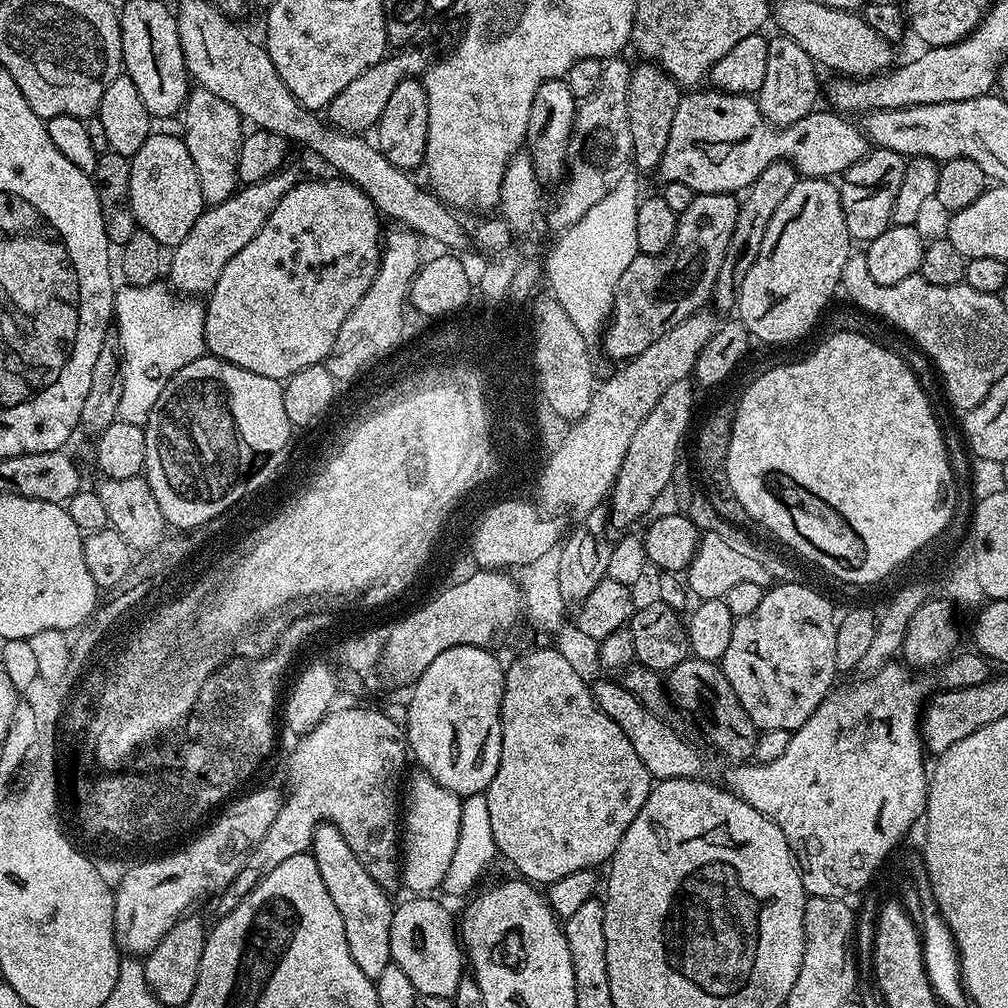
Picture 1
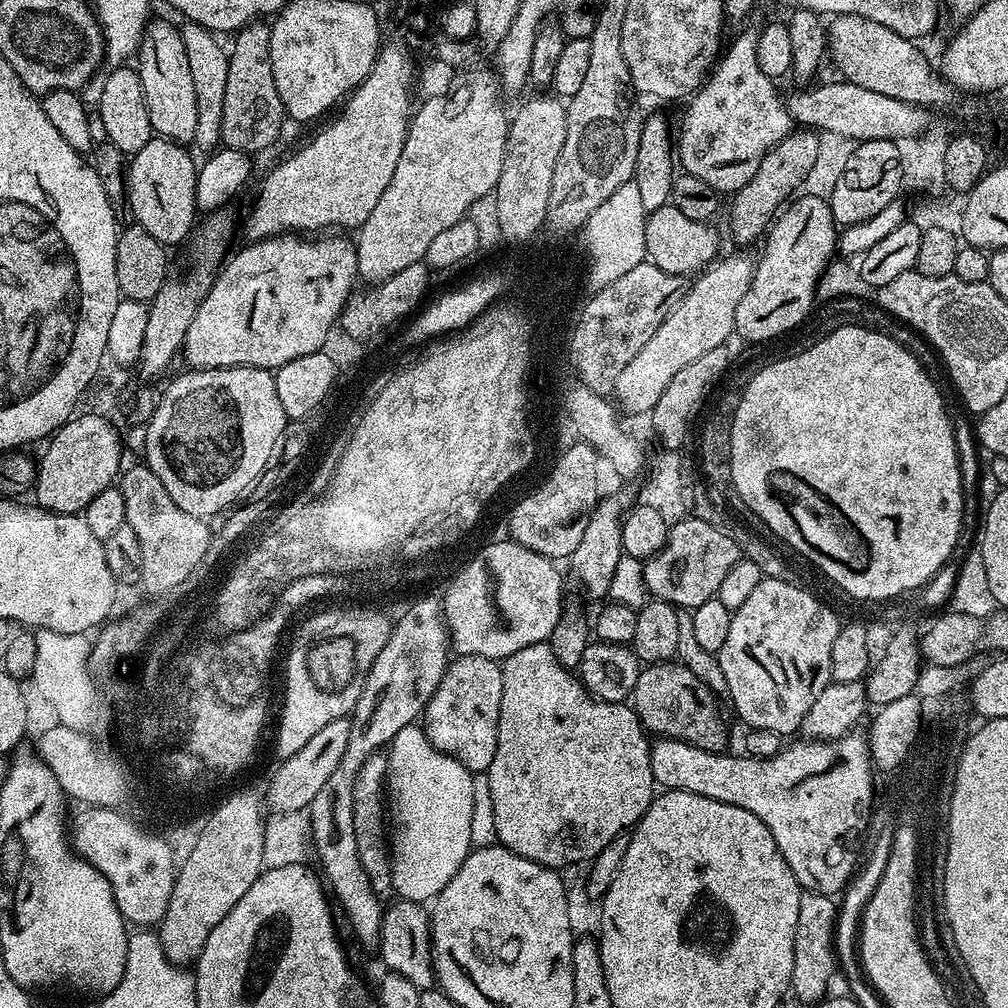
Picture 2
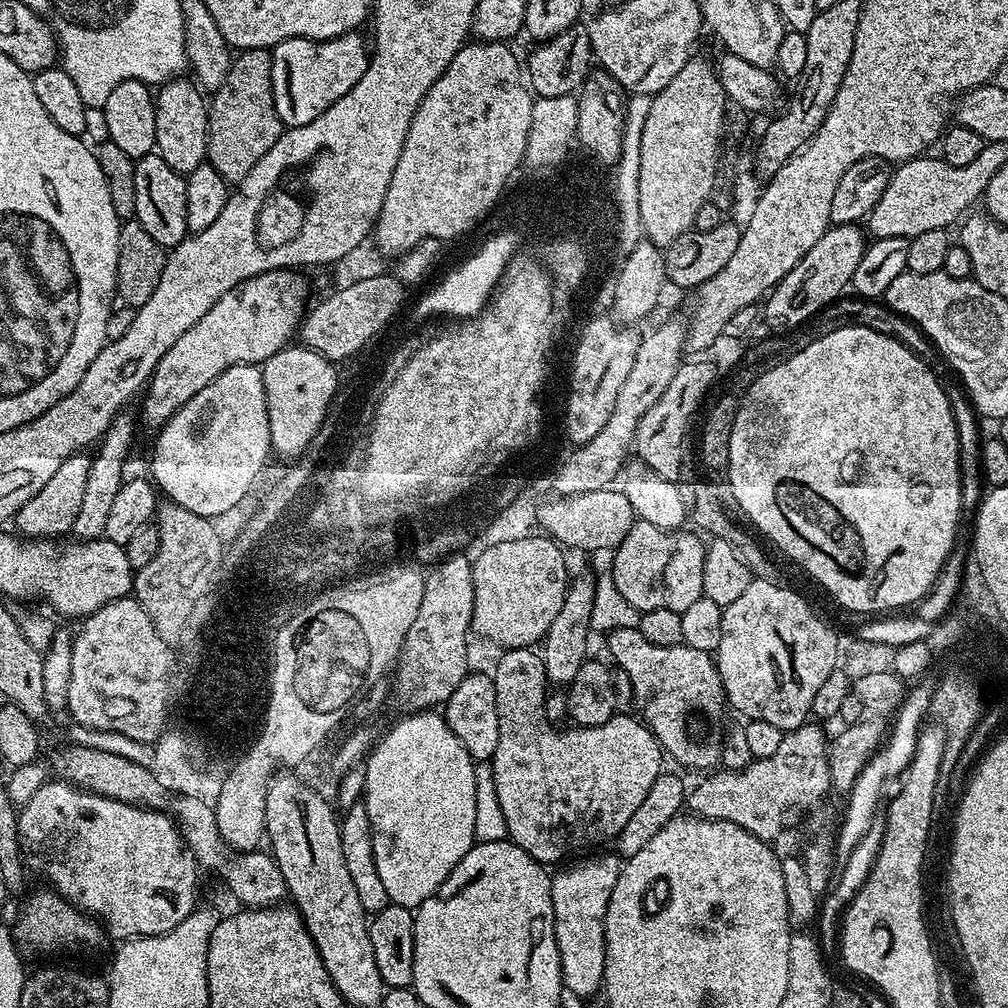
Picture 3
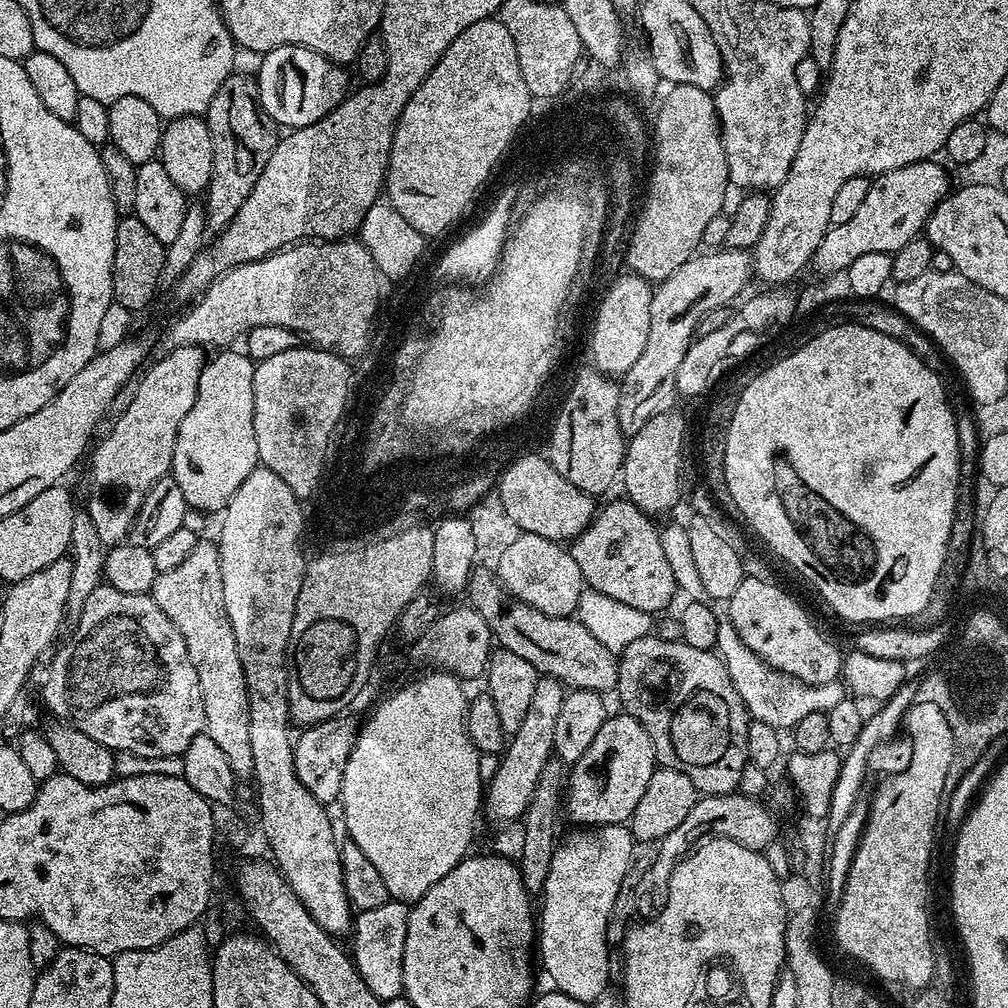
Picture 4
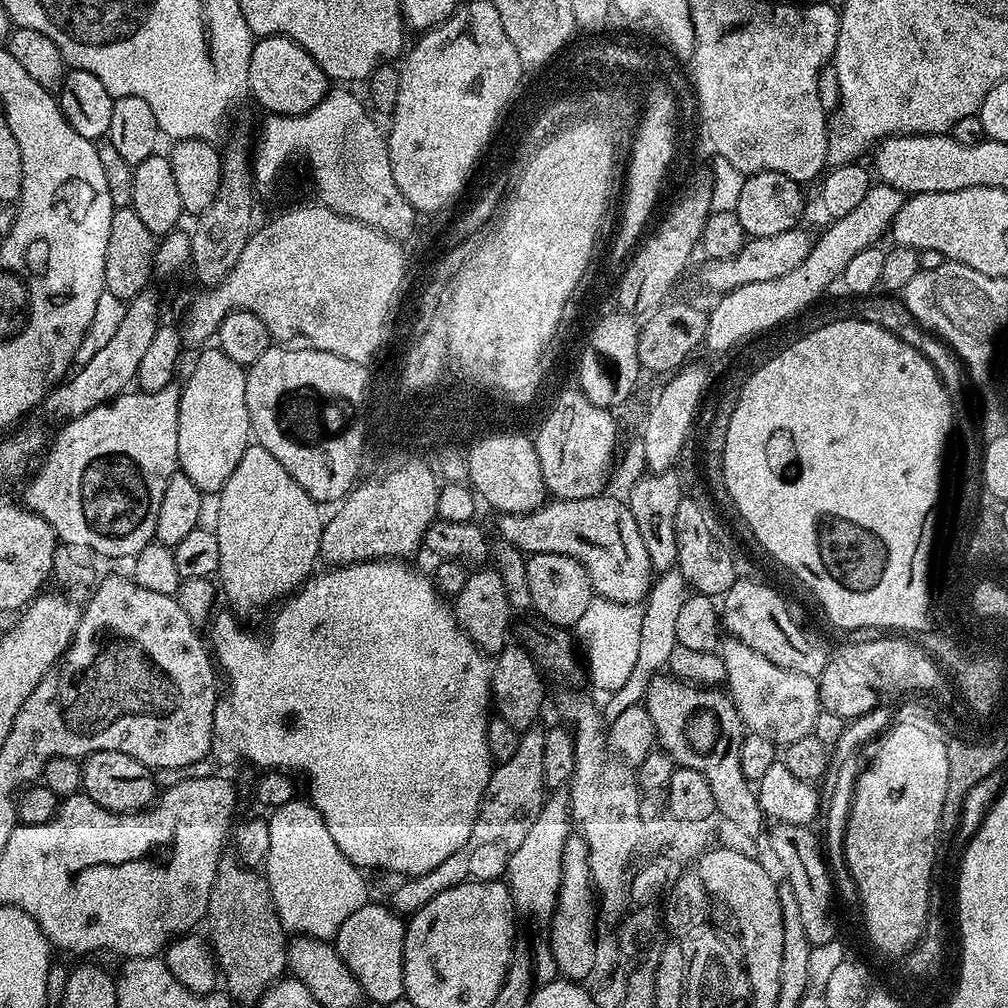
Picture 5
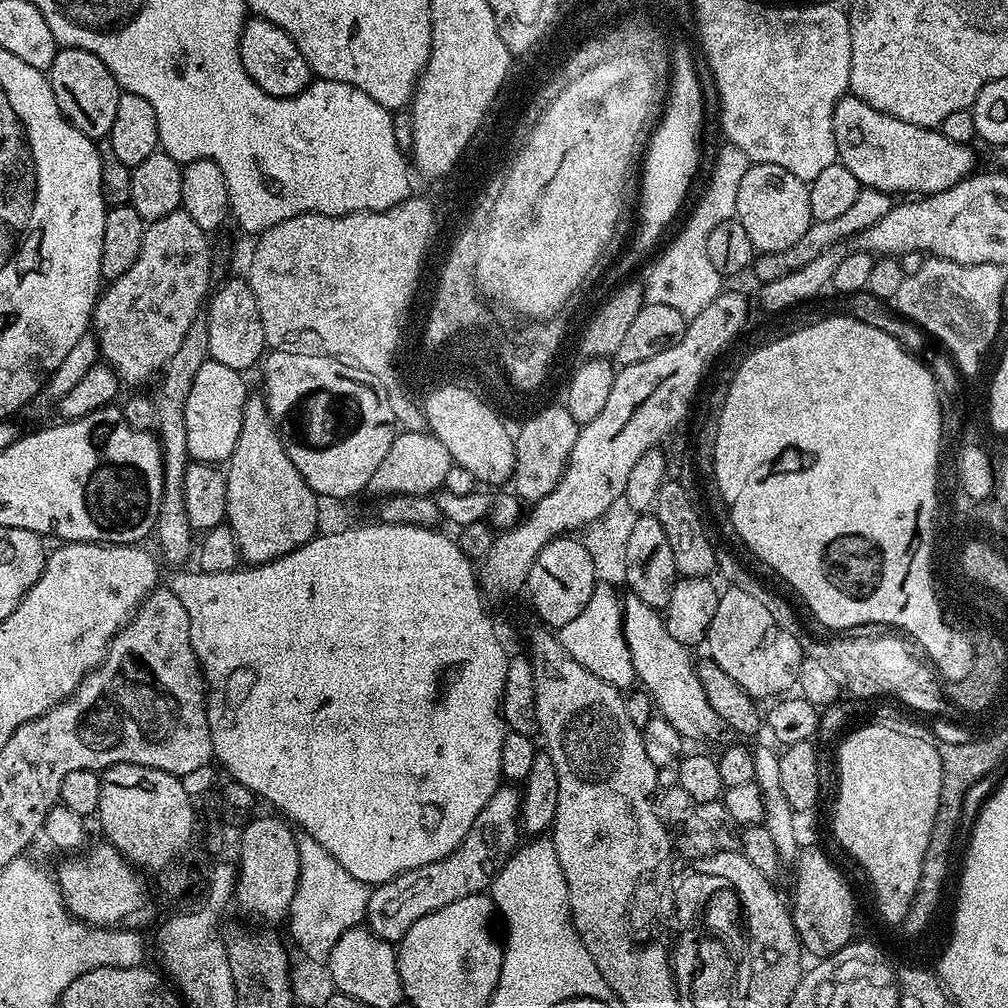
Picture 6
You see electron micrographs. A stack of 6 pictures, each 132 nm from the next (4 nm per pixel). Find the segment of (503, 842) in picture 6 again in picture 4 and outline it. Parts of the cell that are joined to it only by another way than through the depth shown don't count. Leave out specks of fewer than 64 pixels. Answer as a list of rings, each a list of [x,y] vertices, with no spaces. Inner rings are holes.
[[[540,676],[534,686],[534,698],[530,698],[530,710],[522,717],[522,726],[511,733],[506,747],[499,757],[496,773],[487,783],[486,793],[482,798],[482,808],[493,820],[493,825],[510,824],[519,821],[530,806],[538,780],[546,762],[552,755],[554,729],[558,727],[558,713],[562,711],[562,702],[566,695],[564,685],[554,678]]]

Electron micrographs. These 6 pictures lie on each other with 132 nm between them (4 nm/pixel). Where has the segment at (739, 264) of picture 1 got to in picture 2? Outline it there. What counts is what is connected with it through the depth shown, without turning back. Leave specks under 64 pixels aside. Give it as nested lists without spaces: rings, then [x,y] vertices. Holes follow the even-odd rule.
[[[794,130],[786,138],[782,138],[778,146],[770,149],[766,158],[762,158],[762,162],[758,162],[754,178],[750,178],[746,186],[731,193],[732,209],[728,212],[728,228],[732,231],[734,243],[752,244],[771,229],[786,202],[791,201],[794,194],[801,191],[799,188],[803,186],[804,179],[815,170],[816,163],[820,160],[819,138],[821,139],[812,130]]]

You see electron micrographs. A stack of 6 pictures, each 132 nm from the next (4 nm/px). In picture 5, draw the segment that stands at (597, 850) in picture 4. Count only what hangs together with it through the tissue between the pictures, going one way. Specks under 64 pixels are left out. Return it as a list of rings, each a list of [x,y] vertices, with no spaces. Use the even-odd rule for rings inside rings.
[[[570,834],[562,850],[562,882],[556,908],[550,918],[550,945],[548,951],[557,971],[565,978],[577,982],[585,981],[594,964],[596,926],[598,918],[595,889],[589,874],[588,847],[578,834]]]

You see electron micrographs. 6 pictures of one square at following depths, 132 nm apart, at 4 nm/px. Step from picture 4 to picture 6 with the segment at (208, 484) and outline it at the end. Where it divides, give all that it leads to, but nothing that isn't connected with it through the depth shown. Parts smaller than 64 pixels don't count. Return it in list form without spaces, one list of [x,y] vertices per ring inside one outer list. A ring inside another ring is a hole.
[[[212,359],[198,370],[186,402],[186,446],[195,463],[220,466],[234,454],[234,446],[238,446],[238,430],[242,430],[242,410],[250,395],[244,379],[241,373],[230,370],[230,366],[222,366],[222,362]]]

